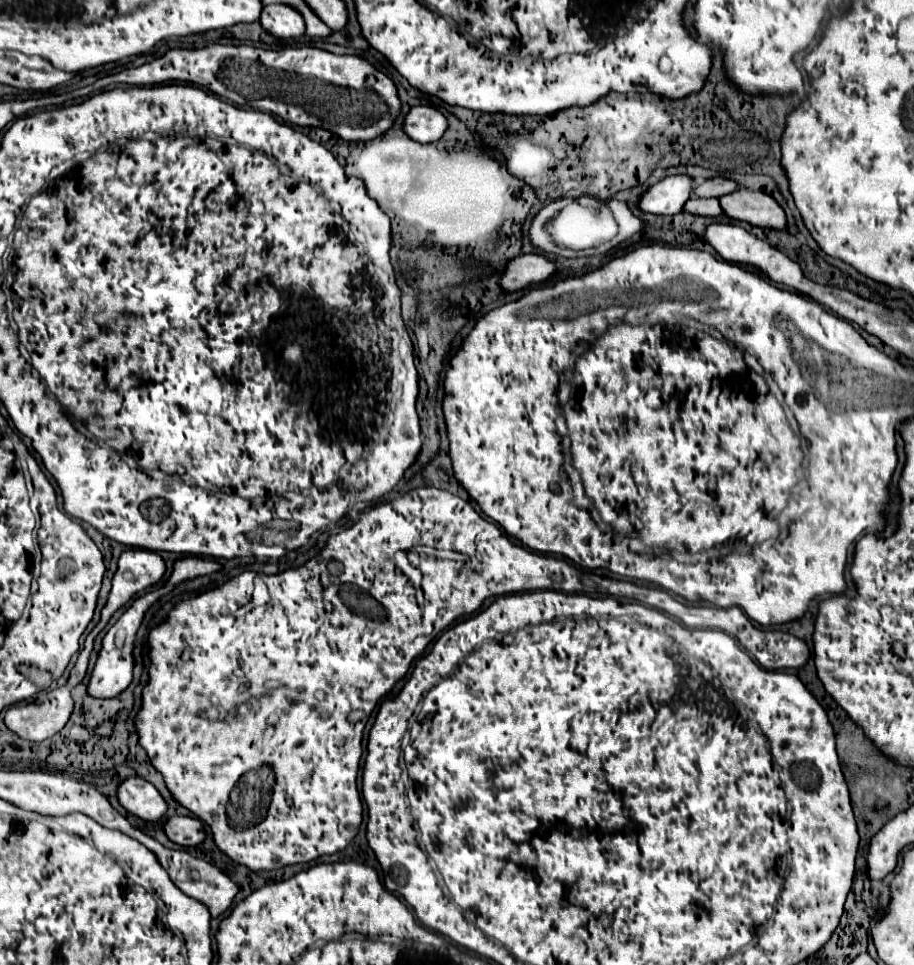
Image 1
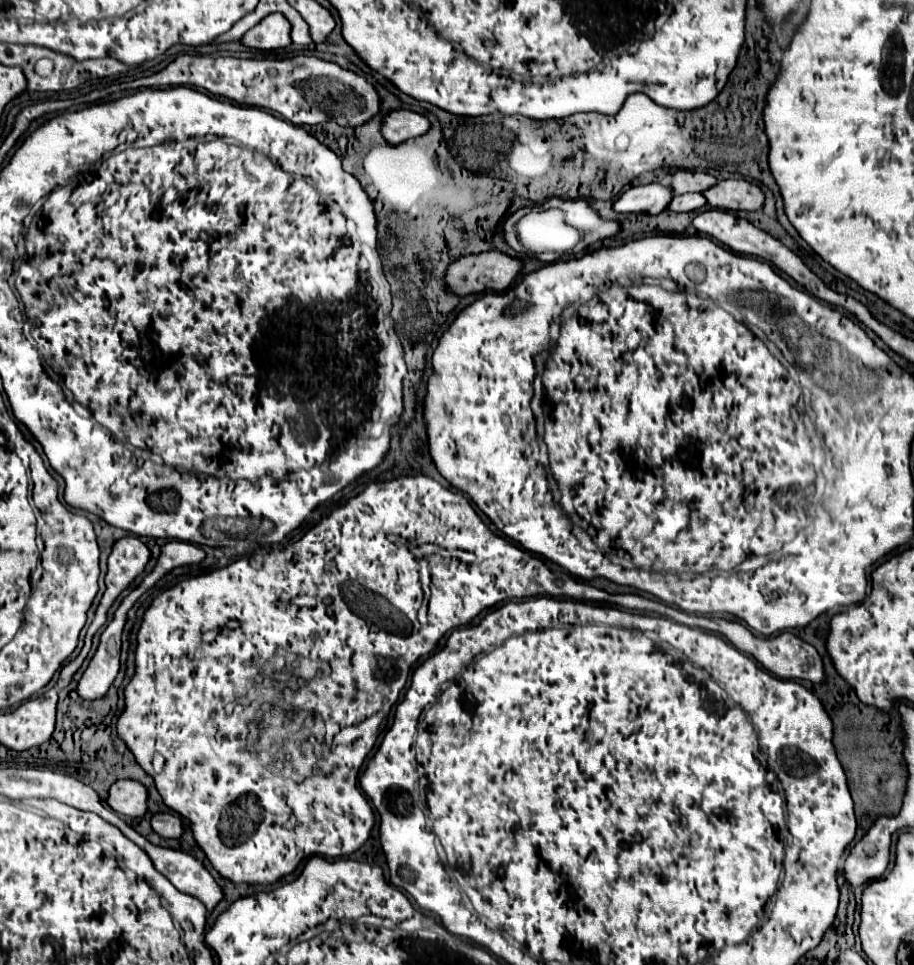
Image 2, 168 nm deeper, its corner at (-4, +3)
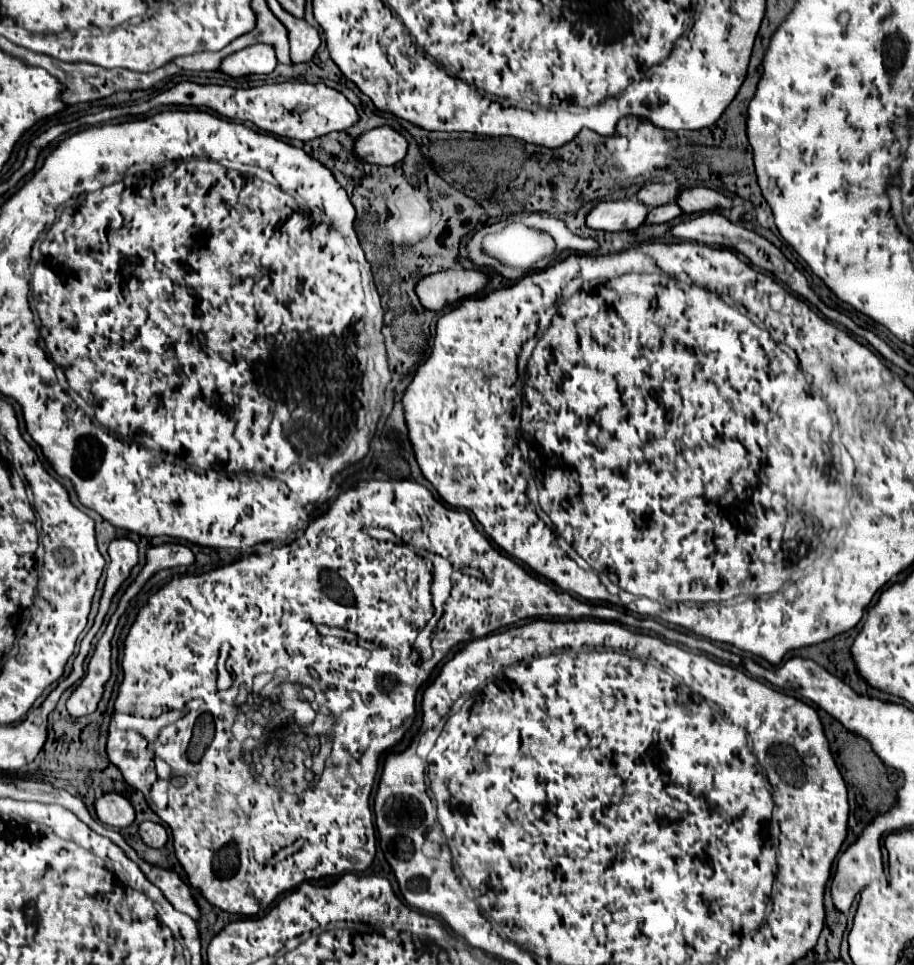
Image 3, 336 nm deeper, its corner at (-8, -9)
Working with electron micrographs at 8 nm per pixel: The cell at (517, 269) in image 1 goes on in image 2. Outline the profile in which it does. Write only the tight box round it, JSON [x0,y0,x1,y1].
[445,251,523,295]

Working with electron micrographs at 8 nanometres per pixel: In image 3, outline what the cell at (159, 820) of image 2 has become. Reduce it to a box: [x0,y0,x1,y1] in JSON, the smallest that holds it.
[139,821,167,847]

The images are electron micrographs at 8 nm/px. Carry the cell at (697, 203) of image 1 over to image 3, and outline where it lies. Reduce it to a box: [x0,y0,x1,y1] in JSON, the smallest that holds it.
[647,203,681,223]

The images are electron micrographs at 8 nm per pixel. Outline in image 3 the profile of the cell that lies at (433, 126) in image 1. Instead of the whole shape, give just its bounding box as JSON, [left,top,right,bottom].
[353,127,407,165]

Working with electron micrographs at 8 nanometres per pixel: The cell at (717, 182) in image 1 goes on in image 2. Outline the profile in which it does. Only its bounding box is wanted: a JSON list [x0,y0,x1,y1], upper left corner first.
[673,171,719,195]

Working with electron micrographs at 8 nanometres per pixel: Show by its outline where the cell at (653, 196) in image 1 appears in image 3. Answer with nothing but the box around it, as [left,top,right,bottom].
[585,199,649,231]

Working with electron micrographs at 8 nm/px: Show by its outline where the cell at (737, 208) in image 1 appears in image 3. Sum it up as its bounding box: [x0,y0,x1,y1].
[675,187,731,213]

